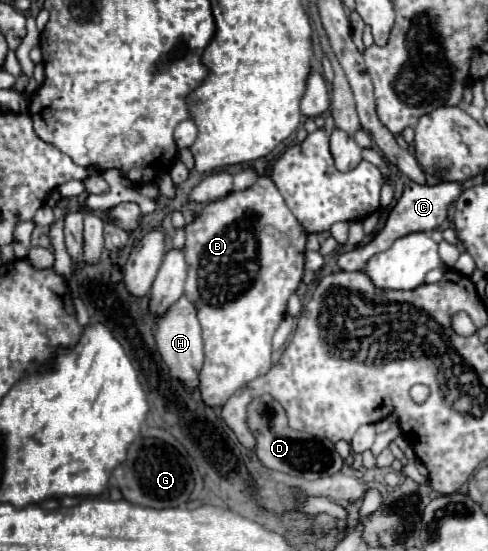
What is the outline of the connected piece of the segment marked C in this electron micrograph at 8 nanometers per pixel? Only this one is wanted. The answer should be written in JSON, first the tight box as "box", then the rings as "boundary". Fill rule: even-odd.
{"box":[338,181,462,271],"boundary":[[[410,181],[406,187],[404,187],[404,193],[402,197],[398,199],[398,203],[394,205],[394,209],[390,211],[388,219],[386,219],[386,225],[382,227],[380,233],[376,233],[372,237],[370,243],[366,245],[358,245],[354,247],[352,251],[346,251],[338,257],[338,267],[344,269],[344,271],[360,271],[366,267],[366,263],[370,261],[370,257],[374,257],[376,253],[382,253],[386,251],[396,239],[408,235],[408,233],[416,233],[416,231],[432,231],[436,229],[444,219],[446,219],[446,211],[448,211],[448,205],[458,199],[462,191],[462,185],[460,183],[440,183],[440,185],[418,185],[414,181]]]}

